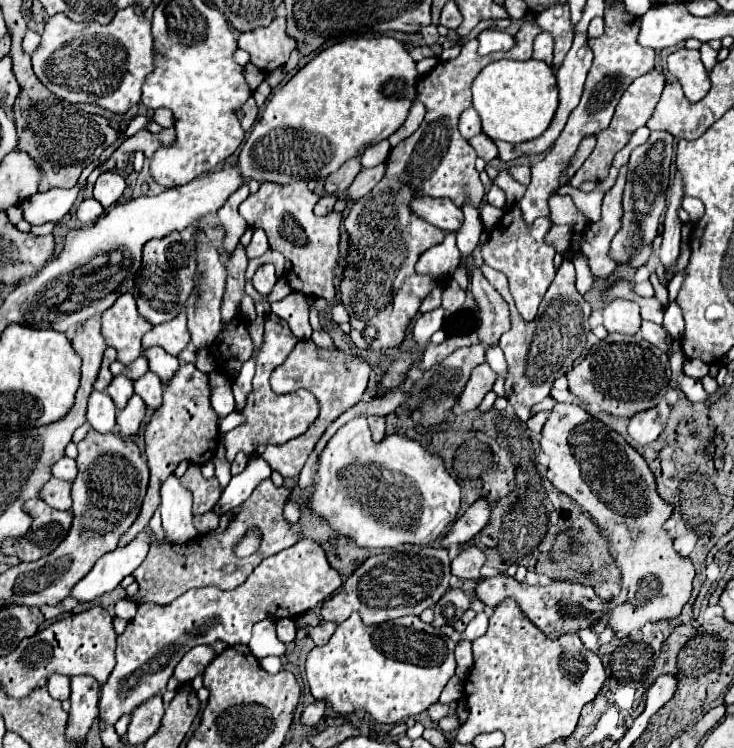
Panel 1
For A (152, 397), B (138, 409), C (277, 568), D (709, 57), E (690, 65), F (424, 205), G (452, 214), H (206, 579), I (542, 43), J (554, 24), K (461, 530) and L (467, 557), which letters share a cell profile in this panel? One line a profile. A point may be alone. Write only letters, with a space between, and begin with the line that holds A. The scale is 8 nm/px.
A
B
C
D
E
F G
H
I
J
K
L

